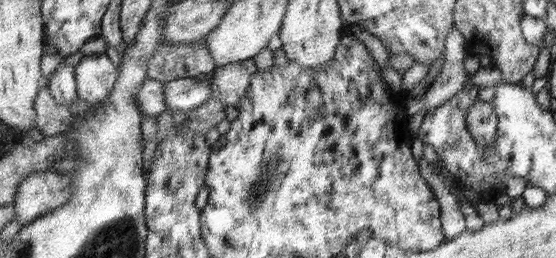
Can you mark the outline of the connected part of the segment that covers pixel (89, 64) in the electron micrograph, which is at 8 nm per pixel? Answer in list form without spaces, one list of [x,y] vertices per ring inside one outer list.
[[[106,54],[83,56],[75,67],[77,94],[89,104],[107,101],[120,72]]]

